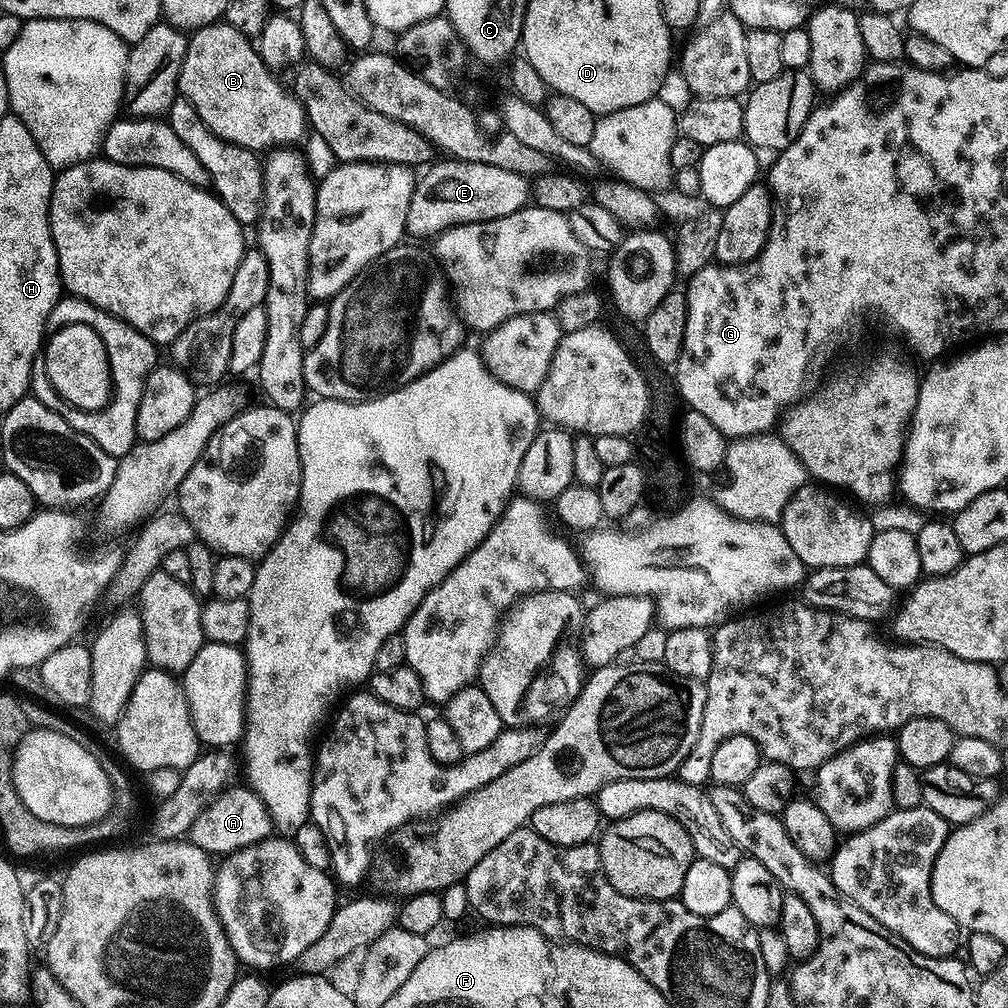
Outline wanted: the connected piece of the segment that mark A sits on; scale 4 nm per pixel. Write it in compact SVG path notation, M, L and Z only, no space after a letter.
M229 787L198 816L190 831L190 843L216 858L229 856L231 852L254 847L269 839L274 832L273 816L263 798L251 787Z

